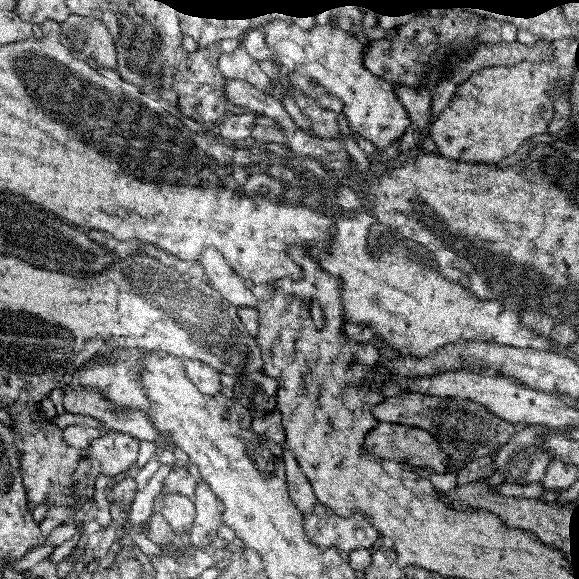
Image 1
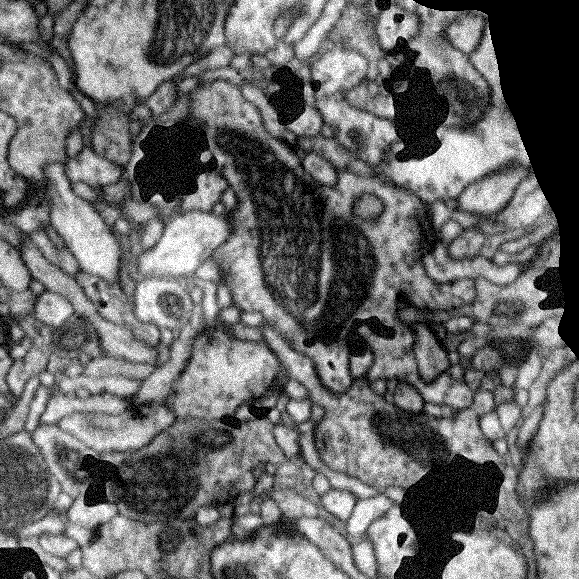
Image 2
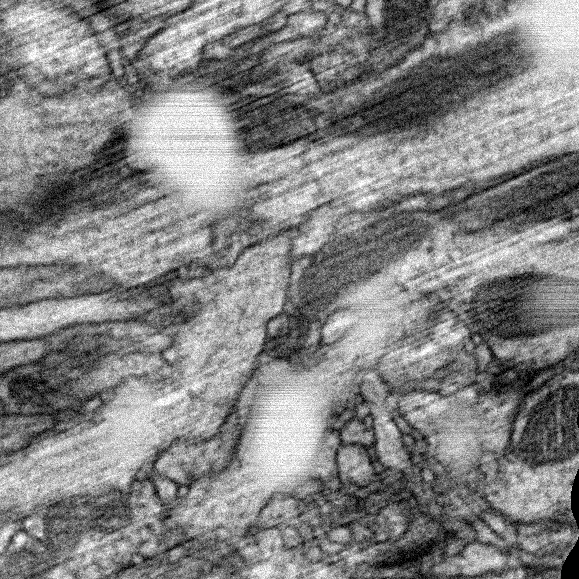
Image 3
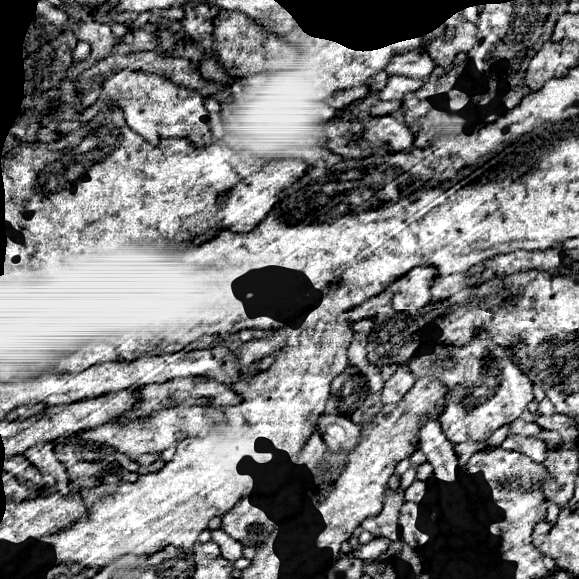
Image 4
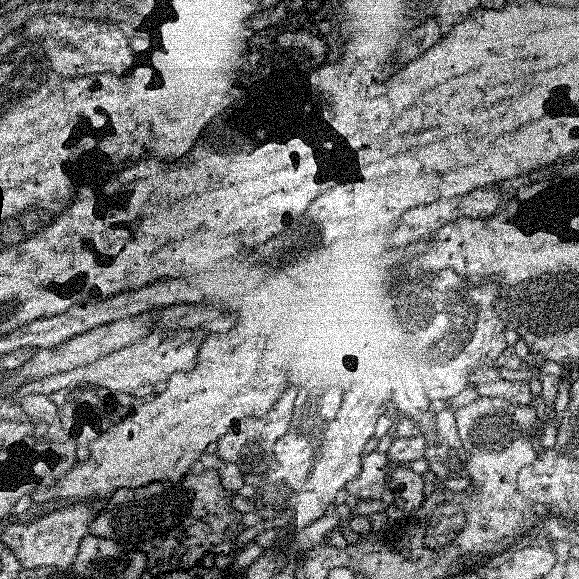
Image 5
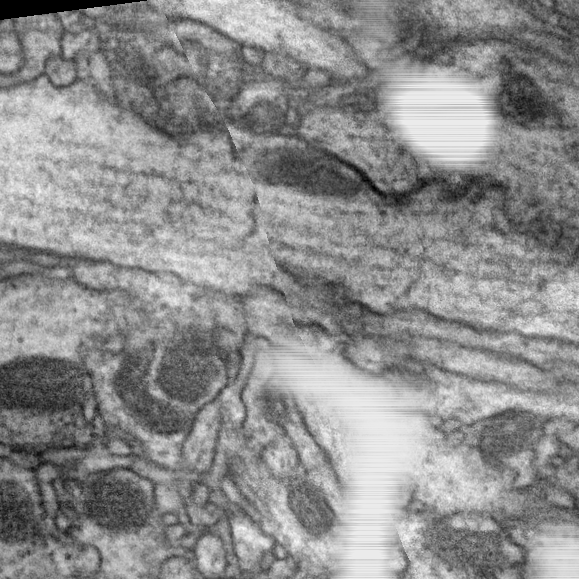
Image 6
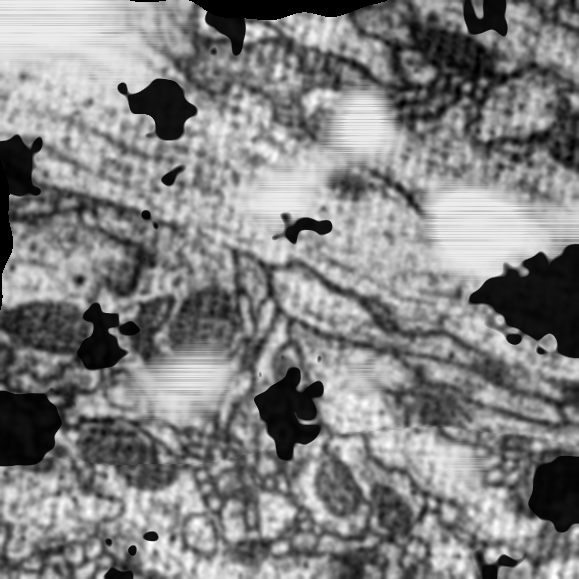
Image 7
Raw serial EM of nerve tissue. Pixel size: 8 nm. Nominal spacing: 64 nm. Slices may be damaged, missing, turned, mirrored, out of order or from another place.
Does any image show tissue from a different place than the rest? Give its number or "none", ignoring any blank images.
2

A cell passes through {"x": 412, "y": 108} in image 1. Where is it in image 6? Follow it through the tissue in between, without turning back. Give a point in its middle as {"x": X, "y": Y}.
{"x": 366, "y": 49}

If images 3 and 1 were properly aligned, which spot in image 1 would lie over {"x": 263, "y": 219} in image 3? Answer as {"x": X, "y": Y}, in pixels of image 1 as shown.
{"x": 290, "y": 278}

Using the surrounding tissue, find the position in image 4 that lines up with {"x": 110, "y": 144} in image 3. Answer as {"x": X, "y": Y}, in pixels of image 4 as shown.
{"x": 211, "y": 208}

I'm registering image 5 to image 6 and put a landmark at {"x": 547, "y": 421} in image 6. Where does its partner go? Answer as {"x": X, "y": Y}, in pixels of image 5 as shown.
{"x": 52, "y": 399}

